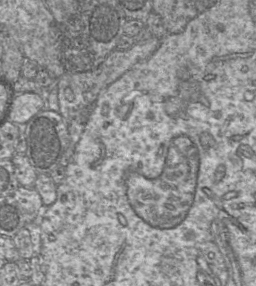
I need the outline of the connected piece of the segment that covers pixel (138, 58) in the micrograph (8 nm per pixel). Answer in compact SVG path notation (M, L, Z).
M152 37L145 42L136 42L128 50L114 49L97 68L85 72L65 72L56 80L59 113L67 124L69 146L76 146L80 140L88 118L102 92L133 66L150 58L159 49L161 41L157 37Z

